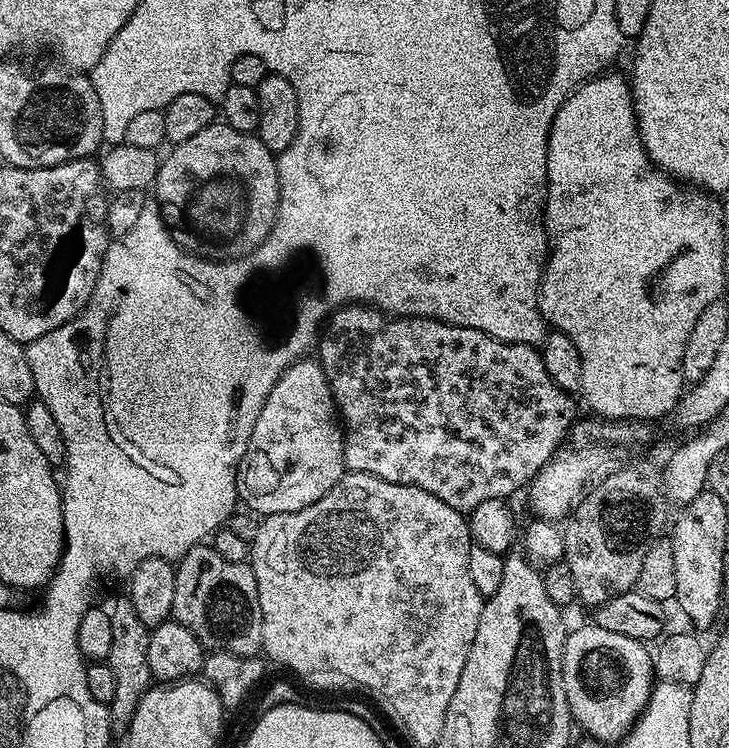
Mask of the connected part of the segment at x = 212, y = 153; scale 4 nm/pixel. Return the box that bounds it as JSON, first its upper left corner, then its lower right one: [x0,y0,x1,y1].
[154,122,280,262]

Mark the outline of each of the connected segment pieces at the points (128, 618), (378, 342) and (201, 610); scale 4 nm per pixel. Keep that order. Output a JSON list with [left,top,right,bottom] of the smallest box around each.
[[107,598,154,730],[318,302,578,514],[171,543,264,656]]

